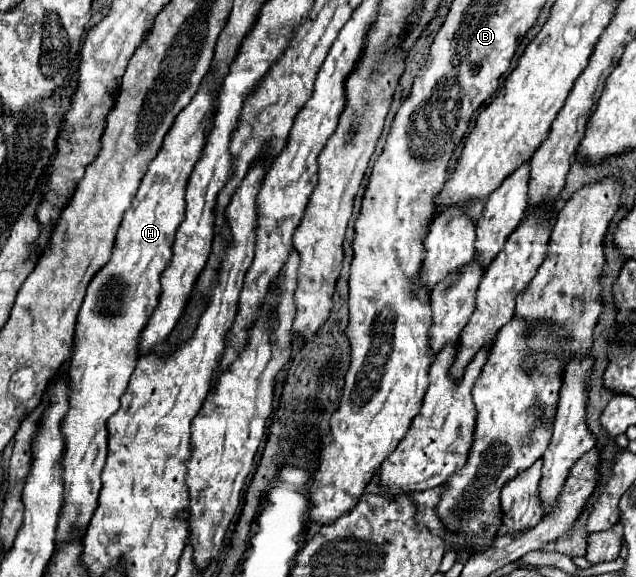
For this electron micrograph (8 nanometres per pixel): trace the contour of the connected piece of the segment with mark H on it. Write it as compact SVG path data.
M207 74L207 78L203 80L203 84L201 84L199 92L195 94L193 102L191 102L187 108L183 108L183 110L179 112L179 116L175 118L173 128L171 128L169 134L165 136L163 148L159 150L157 158L149 164L149 170L147 170L145 178L141 180L139 192L137 192L137 196L133 198L131 208L129 208L129 210L125 212L125 216L123 216L123 222L121 222L121 228L119 228L119 232L117 232L117 240L115 240L115 248L113 248L111 260L95 274L95 278L91 280L91 284L89 284L89 288L87 288L87 296L85 296L85 300L83 300L83 306L81 306L81 312L79 312L79 318L77 318L79 328L75 328L75 344L73 344L73 356L71 356L71 368L69 368L69 386L71 386L69 410L67 410L67 414L65 414L63 420L61 420L61 436L63 436L63 440L65 440L65 454L63 454L63 462L61 462L61 466L63 466L63 474L61 474L61 480L63 480L63 508L61 508L61 516L59 516L59 524L57 524L57 536L55 536L57 548L59 548L63 542L69 542L69 538L73 538L73 536L77 538L77 534L83 536L85 530L87 530L87 526L89 526L89 520L91 520L91 516L93 516L93 512L95 512L95 508L97 508L97 498L99 498L99 490L101 490L101 470L103 470L105 458L107 458L107 420L119 410L119 398L125 394L127 384L129 384L129 376L133 374L135 364L137 364L137 358L139 358L141 332L143 332L143 328L147 326L147 322L149 322L149 318L151 318L151 314L153 314L153 310L157 308L157 302L159 302L159 294L161 294L161 282L159 282L159 278L161 278L163 270L167 268L167 264L169 264L169 260L171 260L171 246L173 246L173 240L175 240L175 232L177 232L177 228L179 228L179 224L183 222L183 216L185 216L185 186L187 186L187 180L189 180L189 176L191 176L191 172L193 172L193 166L195 166L197 160L201 158L201 152L203 152L203 146L205 146L205 132L207 132L207 128L211 126L211 114L213 114L213 106L215 106L215 88L217 88L217 84L215 84L213 74Z

